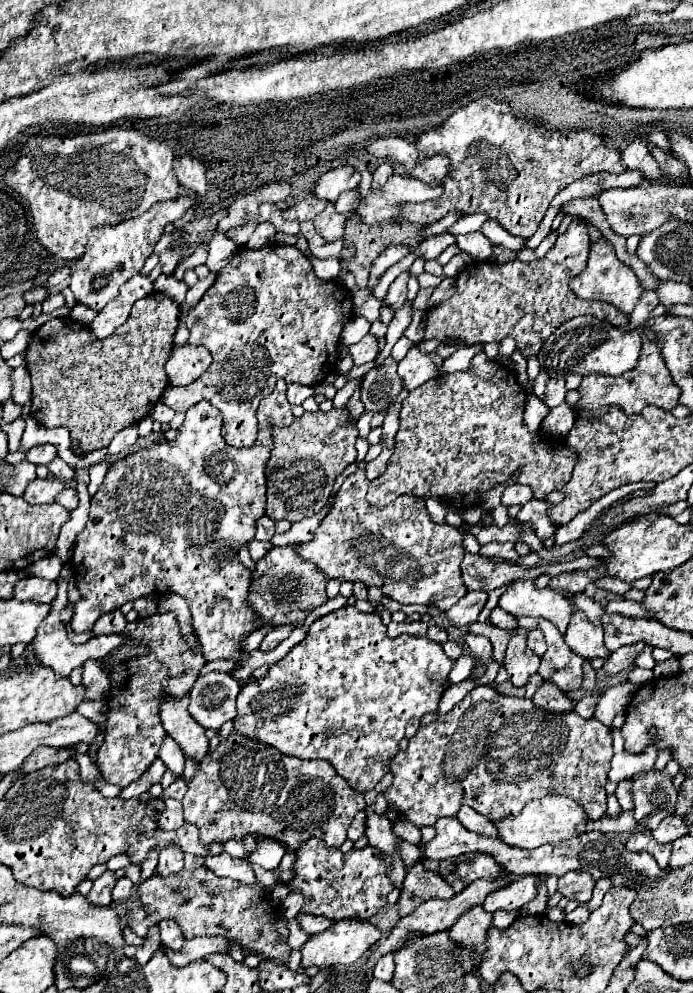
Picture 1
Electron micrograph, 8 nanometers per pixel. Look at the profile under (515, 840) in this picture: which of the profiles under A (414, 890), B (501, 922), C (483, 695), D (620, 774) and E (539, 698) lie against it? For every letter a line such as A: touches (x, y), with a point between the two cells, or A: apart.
A: apart
B: apart
C: touches (542, 798)
D: apart
E: apart

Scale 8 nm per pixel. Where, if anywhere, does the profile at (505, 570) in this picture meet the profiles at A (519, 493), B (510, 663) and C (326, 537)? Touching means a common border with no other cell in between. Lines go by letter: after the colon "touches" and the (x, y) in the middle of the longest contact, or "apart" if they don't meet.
A: apart
B: apart
C: touches (461, 573)

